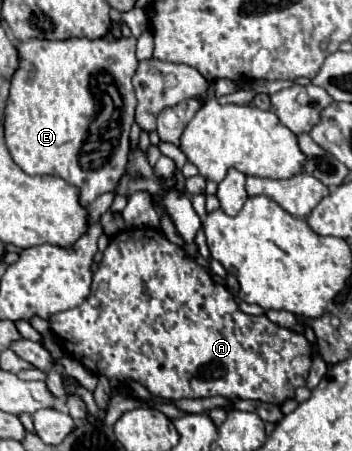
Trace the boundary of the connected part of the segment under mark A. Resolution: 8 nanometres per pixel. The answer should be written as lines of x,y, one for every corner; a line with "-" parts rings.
125,230
121,234
117,234
107,250
103,252
103,260
99,264
99,270
93,276
93,284
91,284
91,294
89,298
81,304
81,308
73,308
73,310
65,310
59,312
57,316
53,316
51,320
51,330
55,330
55,336
63,342
65,350
69,352
69,356
73,356
75,360
79,360
87,370
95,372
95,374
103,374
109,380
117,378
117,380
135,380
139,384
143,384
151,394
161,396
165,400
181,400
181,398
207,398
207,396
223,396
229,400
235,398
251,398
251,400
261,400
267,404
277,404
281,406
285,400
293,398
295,390
299,386
305,386
305,380
309,376
309,368
313,362
313,346
307,342
307,338
295,330
283,328
273,324
267,316
247,316
245,312
239,310
237,302
233,300
233,296
227,292
225,286
215,284
211,274
197,264
191,256
187,256
183,252
183,248
179,248
177,244
171,244
159,230

